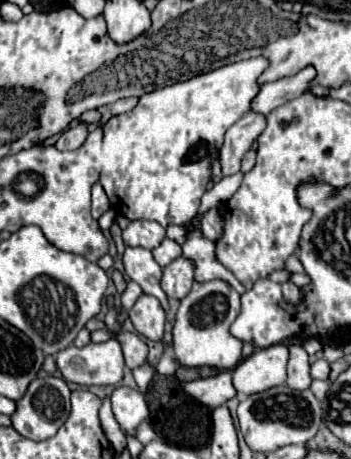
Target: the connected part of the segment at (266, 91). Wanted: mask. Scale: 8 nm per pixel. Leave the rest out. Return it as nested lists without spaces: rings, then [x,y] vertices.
[[[307,65],[297,75],[283,77],[279,81],[261,85],[259,95],[253,99],[253,111],[271,113],[275,107],[281,107],[283,103],[287,103],[295,97],[301,97],[303,93],[307,93],[311,89],[311,83],[313,83],[315,75],[317,75],[315,67]]]

